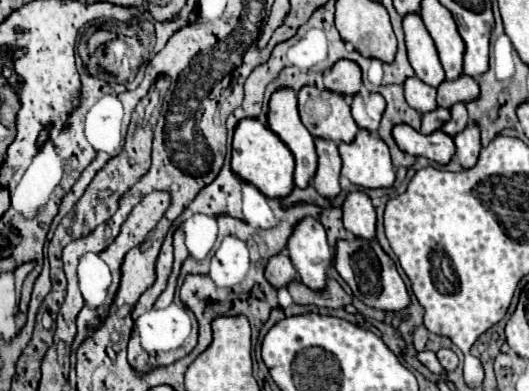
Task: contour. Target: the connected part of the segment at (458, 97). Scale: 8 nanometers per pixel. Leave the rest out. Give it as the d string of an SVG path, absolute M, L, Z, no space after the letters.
M462 75L456 81L444 81L438 87L438 105L444 109L454 107L456 103L472 103L480 97L480 87L476 79Z

